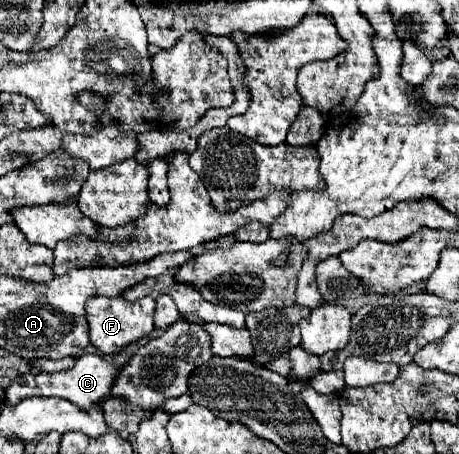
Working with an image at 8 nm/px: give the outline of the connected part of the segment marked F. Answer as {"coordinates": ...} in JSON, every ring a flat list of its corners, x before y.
{"coordinates":[[107,296,89,298,85,312,87,312,87,322,89,322,91,344,103,354,119,352,123,346,147,336,153,330,153,310,155,310,155,300,149,296,135,300,135,302,129,302,123,296,119,296,119,298,107,298]]}

